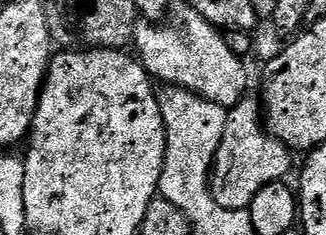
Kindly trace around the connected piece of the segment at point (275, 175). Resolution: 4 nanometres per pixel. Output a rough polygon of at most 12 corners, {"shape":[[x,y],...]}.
{"shape":[[250,95],[229,108],[228,210],[281,182],[291,150],[267,131]]}

